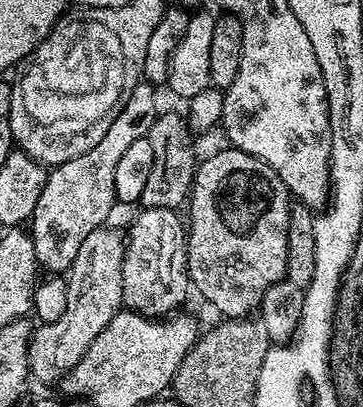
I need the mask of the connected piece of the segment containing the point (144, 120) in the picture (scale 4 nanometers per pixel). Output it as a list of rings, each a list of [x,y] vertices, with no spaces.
[[[139,81],[125,108],[121,108],[117,120],[109,124],[109,130],[105,136],[101,136],[100,142],[93,144],[89,152],[73,156],[73,160],[65,160],[48,173],[45,188],[41,188],[41,200],[37,200],[37,208],[29,219],[29,233],[37,260],[44,271],[47,269],[55,276],[67,272],[85,238],[107,222],[111,209],[117,206],[113,180],[117,177],[117,164],[122,154],[136,140],[148,137],[156,125],[161,107],[155,94],[156,87],[149,82]]]

